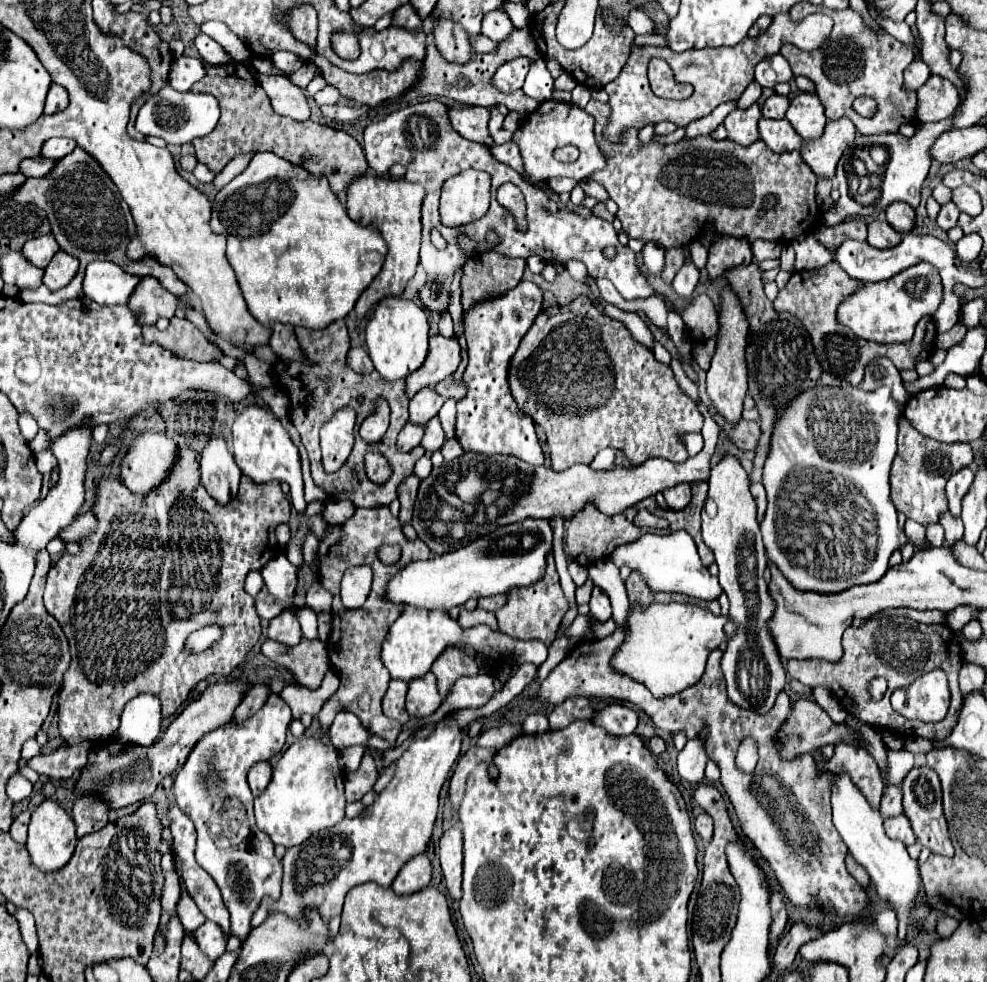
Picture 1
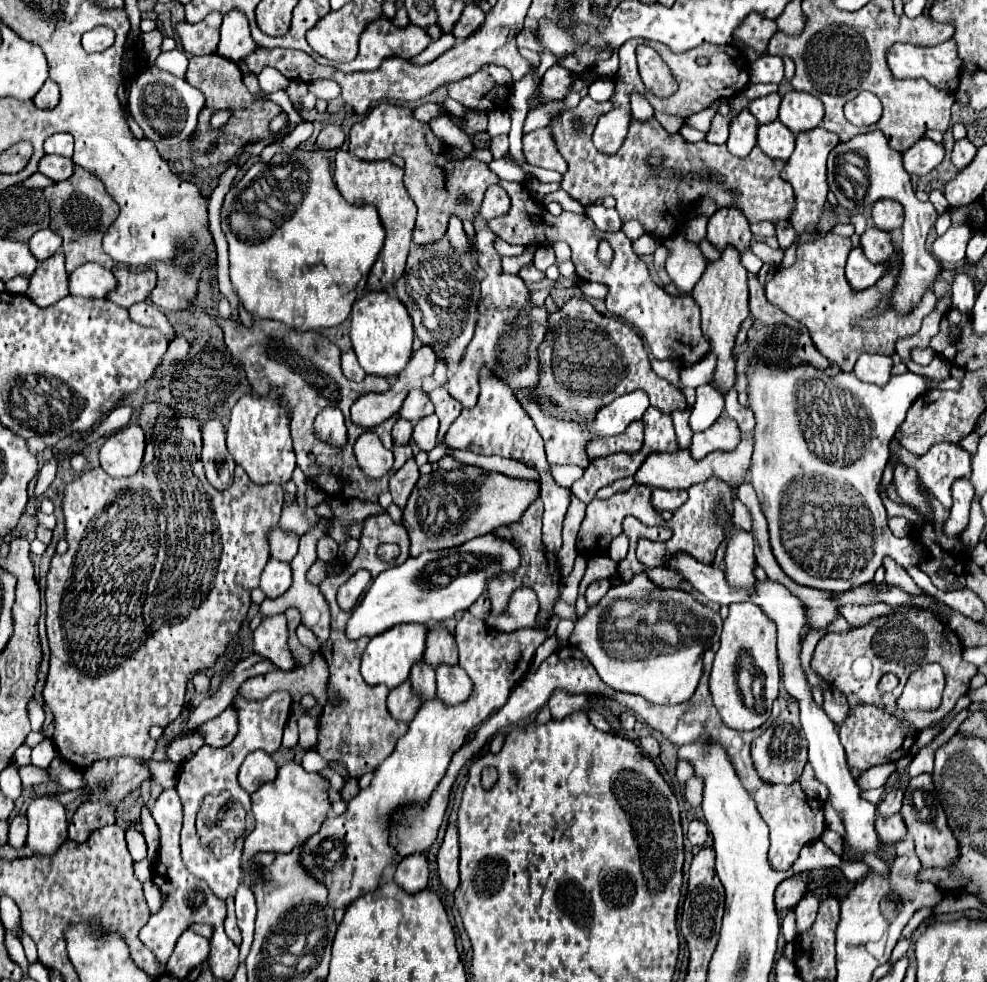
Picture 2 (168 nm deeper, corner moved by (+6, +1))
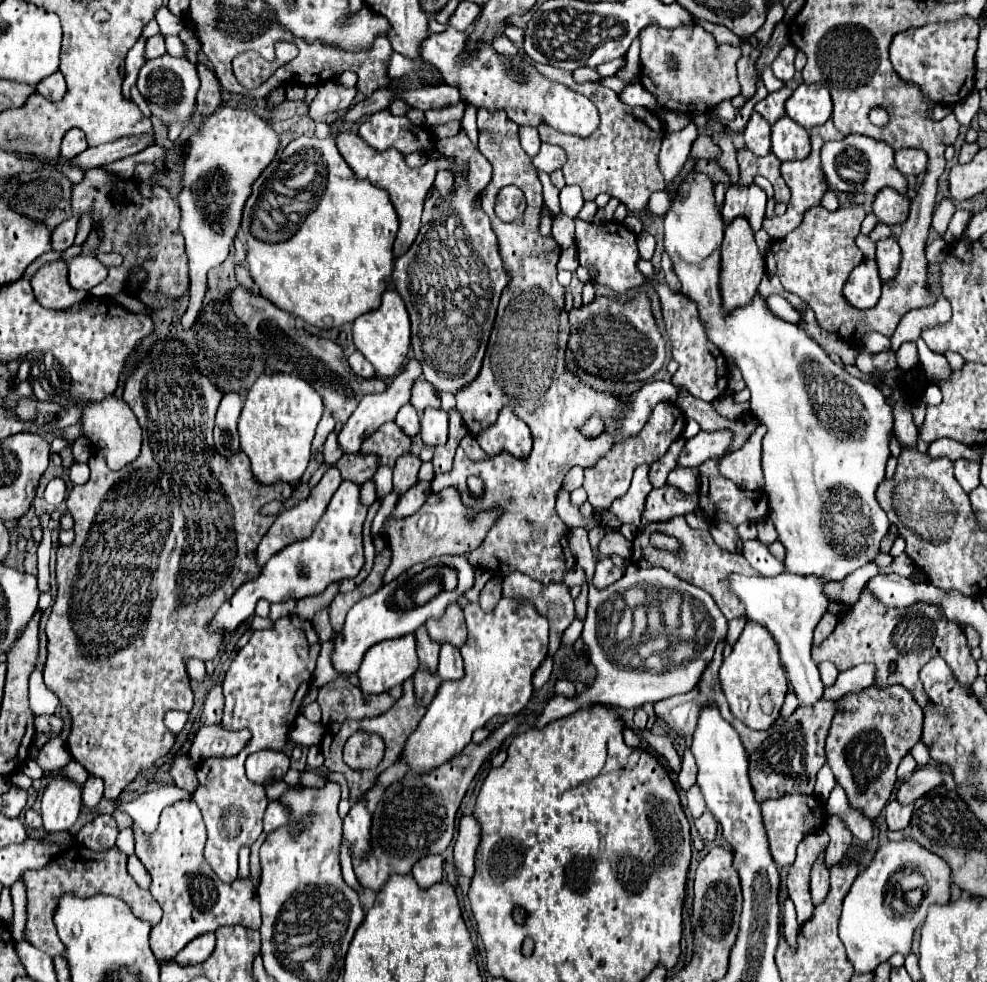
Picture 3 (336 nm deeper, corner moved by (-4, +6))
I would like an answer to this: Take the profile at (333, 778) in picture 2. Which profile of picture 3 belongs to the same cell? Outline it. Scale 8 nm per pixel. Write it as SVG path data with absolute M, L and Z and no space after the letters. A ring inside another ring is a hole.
M306 769L306 771L302 773L300 783L302 783L304 787L322 787L322 785L328 783L328 777L326 777L324 773L316 773L316 771L312 771L312 769Z

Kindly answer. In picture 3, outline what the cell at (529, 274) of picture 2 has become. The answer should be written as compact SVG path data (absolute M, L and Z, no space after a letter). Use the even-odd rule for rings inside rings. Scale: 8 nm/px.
M572 245L570 249L566 249L564 253L568 253L568 257L560 257L560 261L557 263L557 270L576 271L578 267L578 255L576 255L576 247Z

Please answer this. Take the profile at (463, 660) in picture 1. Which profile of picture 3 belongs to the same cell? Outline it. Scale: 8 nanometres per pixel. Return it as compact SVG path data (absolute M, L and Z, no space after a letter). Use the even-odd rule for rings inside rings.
M458 603L450 605L450 609L446 609L446 613L440 619L430 619L426 621L426 629L432 641L444 645L450 643L454 647L462 647L466 643L466 623L464 623L464 615Z

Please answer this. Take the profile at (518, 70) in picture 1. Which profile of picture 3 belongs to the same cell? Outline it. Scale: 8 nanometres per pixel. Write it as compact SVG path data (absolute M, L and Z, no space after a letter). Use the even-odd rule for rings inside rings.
M502 37L502 39L496 39L494 43L492 43L492 47L494 47L494 51L498 53L498 55L506 55L506 57L512 57L514 53L518 53L518 49L516 49L516 45L508 39L508 37Z

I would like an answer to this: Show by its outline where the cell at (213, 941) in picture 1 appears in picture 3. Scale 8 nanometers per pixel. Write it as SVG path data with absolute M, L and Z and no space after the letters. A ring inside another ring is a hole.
M206 933L206 935L198 935L194 941L190 941L190 945L186 945L178 955L176 955L176 963L178 965L194 965L194 963L202 963L206 961L214 951L214 933Z

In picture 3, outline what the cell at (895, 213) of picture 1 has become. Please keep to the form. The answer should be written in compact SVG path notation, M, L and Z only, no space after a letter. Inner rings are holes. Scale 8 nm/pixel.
M882 189L876 195L872 209L874 209L874 215L878 217L878 221L882 221L886 225L900 225L908 217L910 199L902 193L898 193L896 189Z

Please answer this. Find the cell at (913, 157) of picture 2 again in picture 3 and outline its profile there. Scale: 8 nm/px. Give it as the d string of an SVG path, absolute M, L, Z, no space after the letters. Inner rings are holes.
M906 147L896 151L896 167L904 175L920 175L928 169L928 155L922 149Z

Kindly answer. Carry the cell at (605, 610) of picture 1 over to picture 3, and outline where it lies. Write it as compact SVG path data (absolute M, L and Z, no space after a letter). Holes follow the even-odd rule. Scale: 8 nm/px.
M600 559L600 561L596 563L596 571L594 571L592 583L594 583L596 589L606 589L606 587L610 587L614 581L618 581L622 575L624 575L622 569L616 567L610 559Z

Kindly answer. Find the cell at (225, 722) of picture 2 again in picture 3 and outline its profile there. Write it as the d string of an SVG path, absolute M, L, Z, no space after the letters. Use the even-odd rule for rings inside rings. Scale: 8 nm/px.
M220 723L208 725L198 729L188 755L194 759L194 763L204 761L206 757L234 757L240 753L248 739L250 739L248 729L230 731L224 729Z

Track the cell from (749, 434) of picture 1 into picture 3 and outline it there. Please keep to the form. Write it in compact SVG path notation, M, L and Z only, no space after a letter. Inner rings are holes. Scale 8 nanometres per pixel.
M718 429L718 431L700 431L696 437L688 439L684 445L684 451L678 459L678 465L682 467L700 467L708 459L716 459L722 453L726 453L732 445L734 435L730 429Z

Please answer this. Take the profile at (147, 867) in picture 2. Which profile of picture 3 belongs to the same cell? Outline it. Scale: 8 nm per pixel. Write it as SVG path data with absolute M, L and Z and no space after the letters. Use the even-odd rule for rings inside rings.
M131 855L128 857L127 869L128 873L130 873L131 877L141 888L149 889L151 884L151 876L148 874L136 855Z

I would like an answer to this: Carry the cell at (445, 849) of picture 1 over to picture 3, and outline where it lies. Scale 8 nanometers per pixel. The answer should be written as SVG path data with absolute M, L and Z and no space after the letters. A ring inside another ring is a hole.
M462 817L458 827L458 839L454 845L454 865L462 875L474 875L474 853L480 843L480 825L474 817Z

